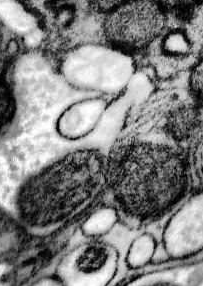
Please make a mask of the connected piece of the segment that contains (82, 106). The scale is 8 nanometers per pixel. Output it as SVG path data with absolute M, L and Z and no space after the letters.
M87 99L87 101L75 103L61 115L59 133L65 137L81 137L89 133L95 127L105 107L107 107L105 99Z

